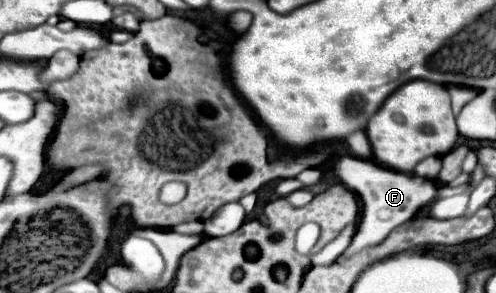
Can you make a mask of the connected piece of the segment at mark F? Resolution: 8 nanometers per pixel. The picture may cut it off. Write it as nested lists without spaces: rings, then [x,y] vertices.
[[[352,155],[340,157],[334,165],[334,173],[350,191],[356,191],[360,195],[362,205],[364,205],[364,213],[360,219],[358,231],[356,231],[352,243],[348,245],[348,249],[342,253],[342,257],[352,257],[366,247],[378,245],[380,241],[384,241],[384,237],[388,237],[388,233],[394,227],[412,219],[420,207],[428,205],[436,197],[436,185],[430,179],[422,179],[422,177],[414,177],[414,175],[410,177],[406,173],[386,169],[372,161],[358,159]]]

